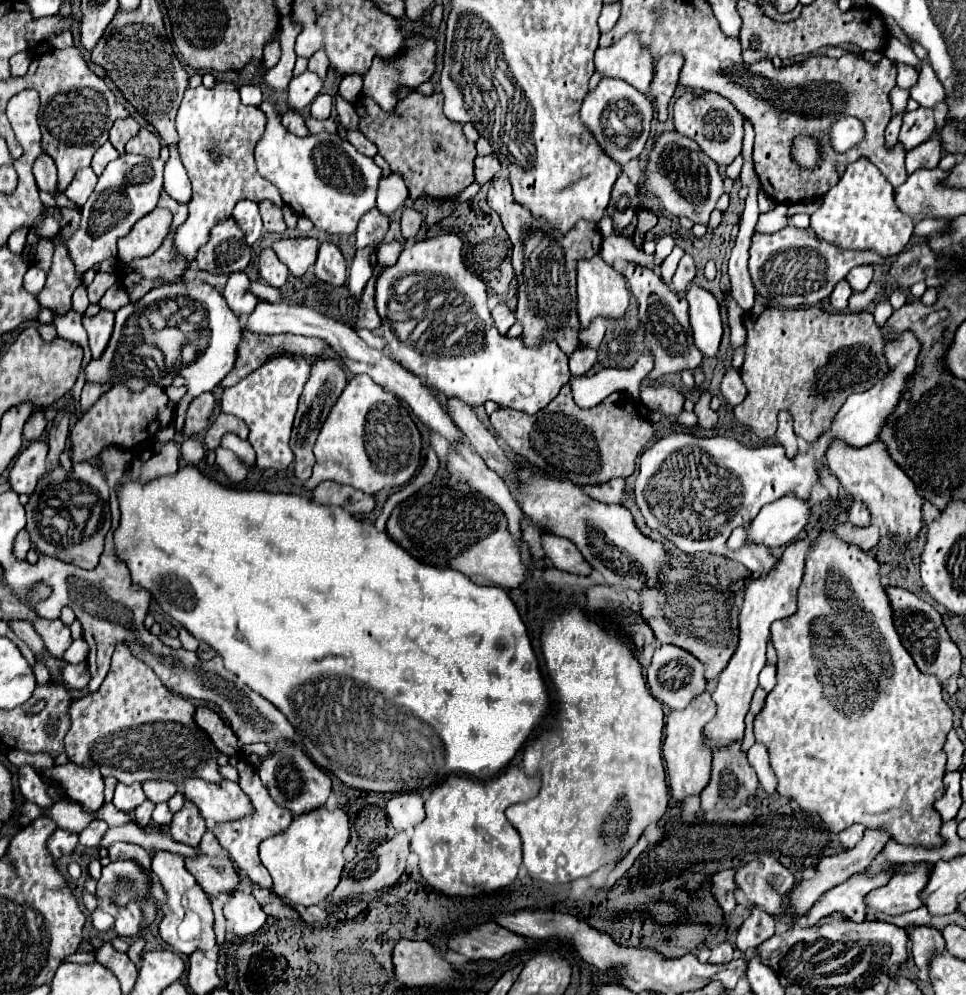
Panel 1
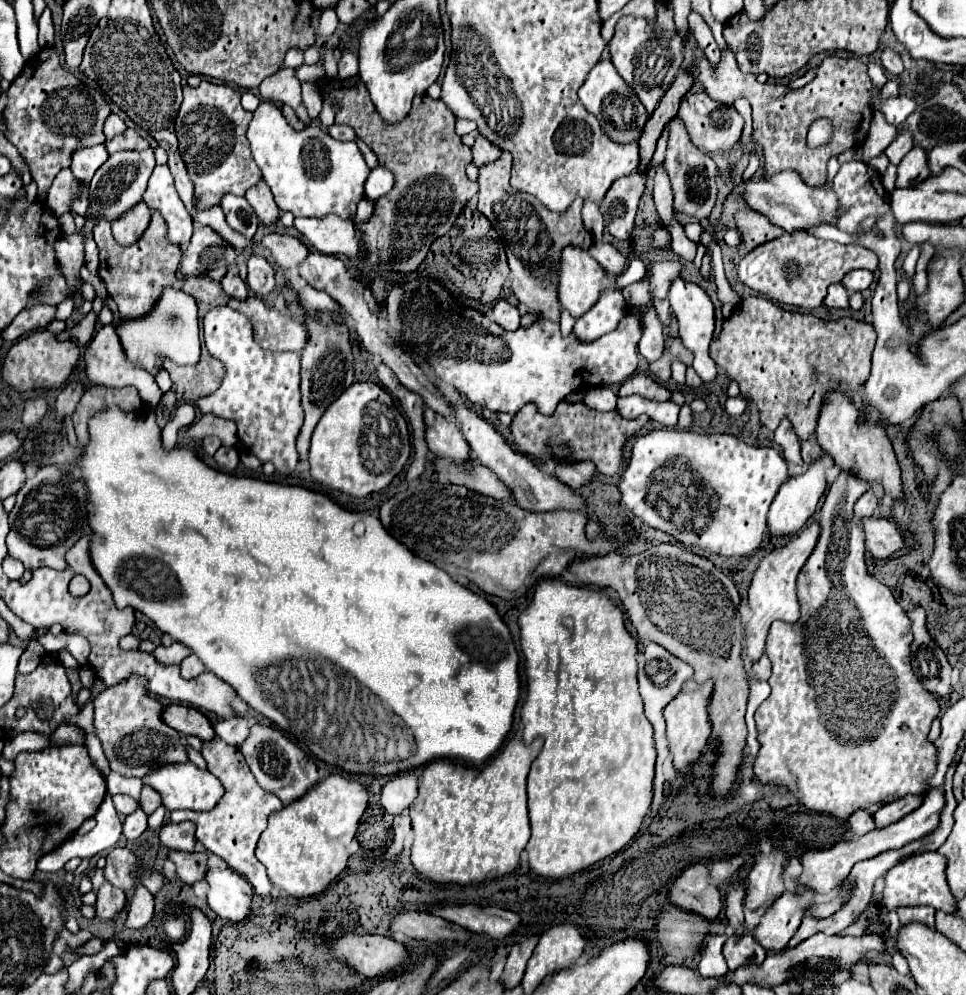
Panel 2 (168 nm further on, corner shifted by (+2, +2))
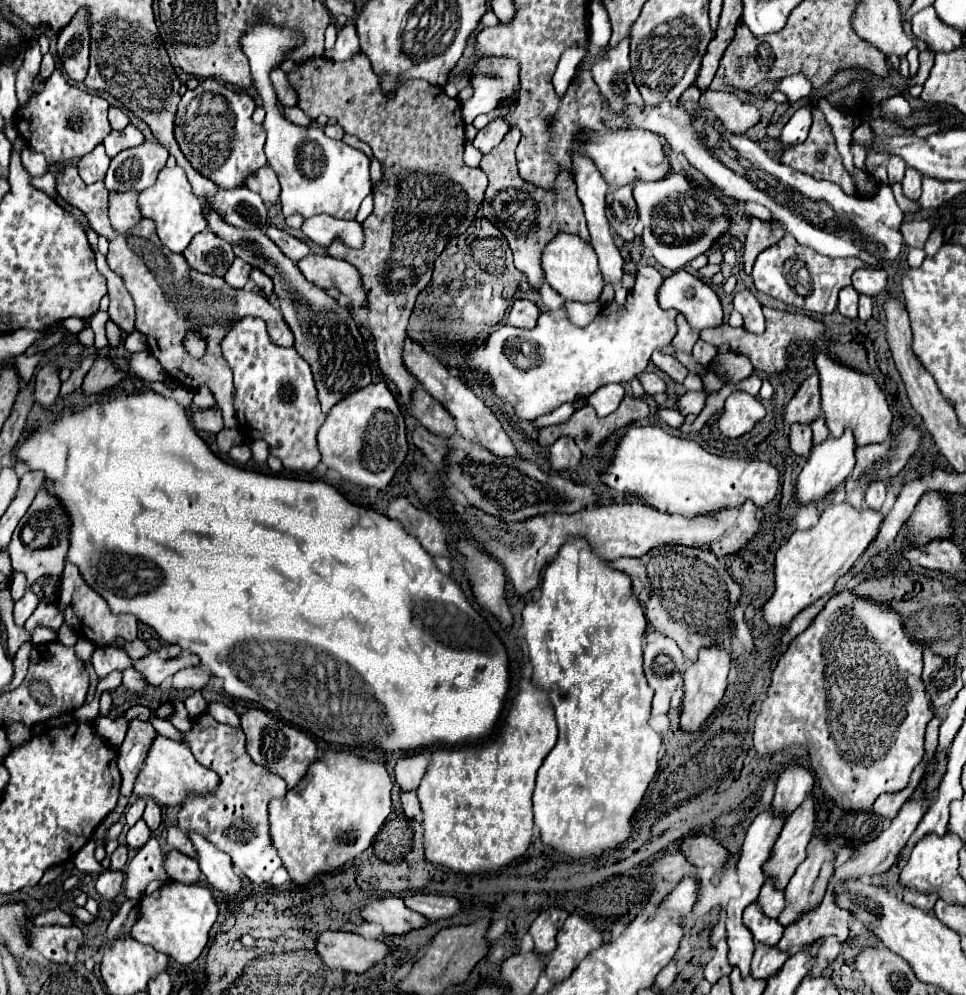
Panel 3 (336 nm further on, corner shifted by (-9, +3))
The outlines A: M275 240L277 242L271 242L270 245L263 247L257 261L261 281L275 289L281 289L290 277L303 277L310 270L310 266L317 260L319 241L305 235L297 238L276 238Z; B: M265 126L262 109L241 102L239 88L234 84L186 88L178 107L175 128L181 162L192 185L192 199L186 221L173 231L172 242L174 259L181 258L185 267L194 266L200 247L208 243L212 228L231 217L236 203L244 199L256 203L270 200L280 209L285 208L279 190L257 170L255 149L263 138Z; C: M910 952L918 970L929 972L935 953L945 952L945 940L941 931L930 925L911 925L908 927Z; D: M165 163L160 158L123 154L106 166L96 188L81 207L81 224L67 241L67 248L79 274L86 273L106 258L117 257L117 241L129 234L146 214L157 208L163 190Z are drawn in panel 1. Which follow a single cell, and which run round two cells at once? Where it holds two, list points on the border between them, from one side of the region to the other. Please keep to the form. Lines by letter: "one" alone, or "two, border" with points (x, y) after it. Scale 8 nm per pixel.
A: two, border (270, 245), (277, 257), (287, 267), (290, 276)
B: one
C: one
D: one

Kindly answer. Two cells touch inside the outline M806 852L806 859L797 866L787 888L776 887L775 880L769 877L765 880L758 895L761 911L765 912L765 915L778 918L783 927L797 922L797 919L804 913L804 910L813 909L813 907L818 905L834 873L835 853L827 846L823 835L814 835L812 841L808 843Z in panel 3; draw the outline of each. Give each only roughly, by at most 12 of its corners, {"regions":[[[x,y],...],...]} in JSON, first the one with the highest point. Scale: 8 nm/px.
{"regions":[[[814,835],[786,888],[783,927],[818,905],[835,853]],[[770,877],[761,887],[761,911],[774,918],[788,906],[786,888]]]}

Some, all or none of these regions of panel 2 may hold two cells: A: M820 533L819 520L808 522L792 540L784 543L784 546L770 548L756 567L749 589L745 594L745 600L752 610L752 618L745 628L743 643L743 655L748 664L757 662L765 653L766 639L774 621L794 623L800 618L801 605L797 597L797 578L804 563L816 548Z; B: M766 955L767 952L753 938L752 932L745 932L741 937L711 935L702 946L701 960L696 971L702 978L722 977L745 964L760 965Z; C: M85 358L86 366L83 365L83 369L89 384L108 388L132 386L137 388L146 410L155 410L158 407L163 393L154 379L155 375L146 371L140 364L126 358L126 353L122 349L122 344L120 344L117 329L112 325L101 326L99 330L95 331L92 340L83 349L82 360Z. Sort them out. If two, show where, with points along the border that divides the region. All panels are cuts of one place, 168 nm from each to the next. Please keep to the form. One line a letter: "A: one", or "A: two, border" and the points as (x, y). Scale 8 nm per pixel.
A: one
B: two, border (728, 935), (722, 949), (728, 970)
C: one

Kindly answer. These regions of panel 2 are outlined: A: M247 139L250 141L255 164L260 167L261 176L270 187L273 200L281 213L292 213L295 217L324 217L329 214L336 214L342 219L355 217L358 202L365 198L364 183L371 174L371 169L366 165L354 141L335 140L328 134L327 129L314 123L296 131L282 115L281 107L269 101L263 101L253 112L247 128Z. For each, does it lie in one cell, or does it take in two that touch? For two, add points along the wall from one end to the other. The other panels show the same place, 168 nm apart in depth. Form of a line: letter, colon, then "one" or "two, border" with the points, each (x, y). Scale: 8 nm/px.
A: one

